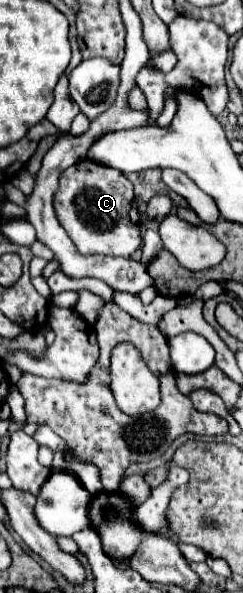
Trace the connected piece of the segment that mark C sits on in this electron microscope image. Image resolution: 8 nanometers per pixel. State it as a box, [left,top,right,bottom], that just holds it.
[53,159,141,257]

